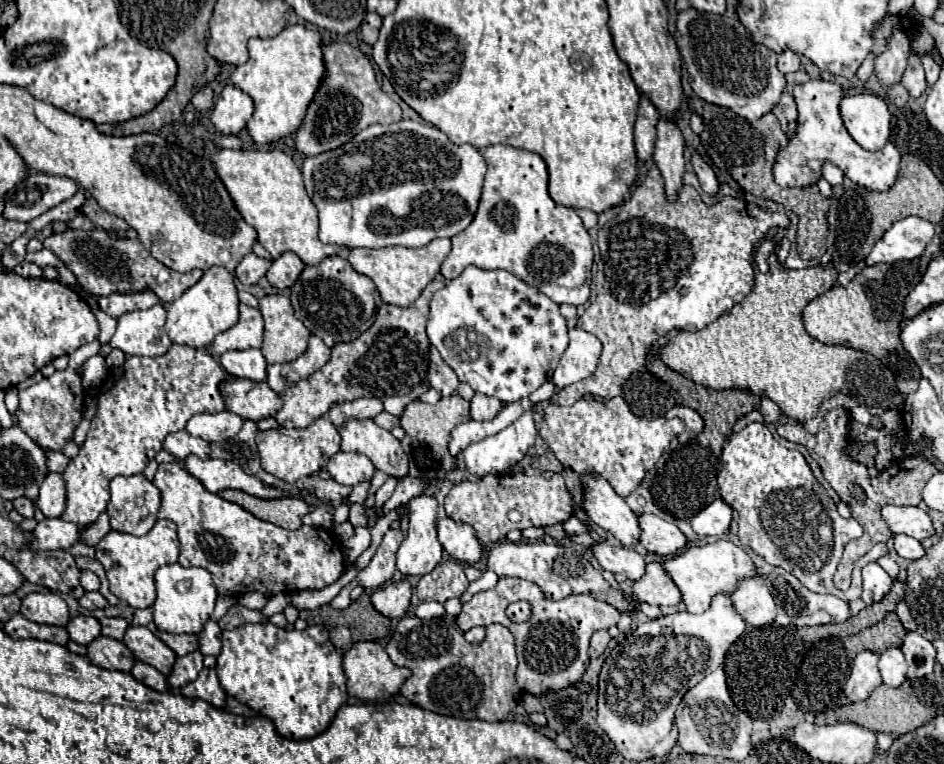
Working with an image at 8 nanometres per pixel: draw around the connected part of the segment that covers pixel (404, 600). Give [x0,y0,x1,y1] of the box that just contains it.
[372,578,412,618]

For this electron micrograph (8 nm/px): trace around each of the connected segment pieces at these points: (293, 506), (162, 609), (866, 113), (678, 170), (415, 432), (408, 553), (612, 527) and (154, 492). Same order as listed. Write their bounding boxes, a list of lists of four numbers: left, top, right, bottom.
[[220,490,310,530],[152,564,218,634],[840,96,890,152],[652,120,684,202],[402,396,470,480],[398,494,444,576],[582,474,640,548],[108,474,160,536]]

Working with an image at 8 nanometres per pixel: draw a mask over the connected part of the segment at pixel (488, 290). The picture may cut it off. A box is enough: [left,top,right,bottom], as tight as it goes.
[426,266,566,404]

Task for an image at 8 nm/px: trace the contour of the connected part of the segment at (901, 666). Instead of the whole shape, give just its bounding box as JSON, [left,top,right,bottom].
[878,648,906,686]

